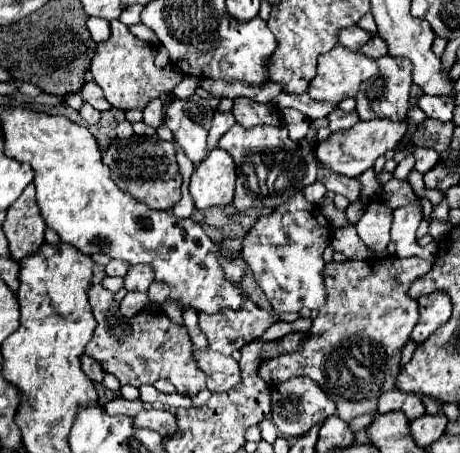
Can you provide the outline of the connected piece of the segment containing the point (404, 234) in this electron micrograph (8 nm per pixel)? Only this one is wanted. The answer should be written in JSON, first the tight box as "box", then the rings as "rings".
{"box":[388,204,438,260],"rings":[[[408,204],[394,210],[392,218],[392,240],[388,244],[388,254],[392,256],[420,256],[424,260],[436,259],[438,245],[418,246],[416,244],[416,228],[422,220],[422,206],[420,204]]]}

